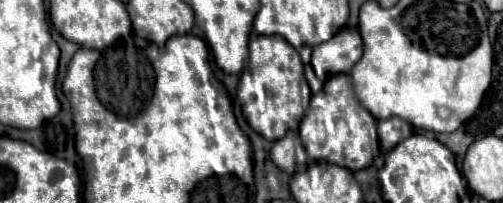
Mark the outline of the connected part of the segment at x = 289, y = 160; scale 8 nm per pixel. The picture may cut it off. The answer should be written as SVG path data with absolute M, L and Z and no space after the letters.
M288 131L284 138L274 142L270 150L270 158L280 170L288 174L302 171L307 166L306 151L298 134L294 131Z

